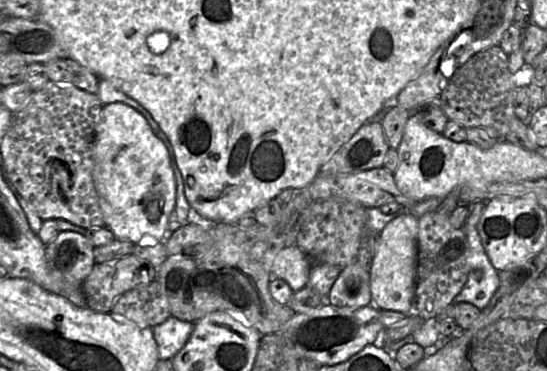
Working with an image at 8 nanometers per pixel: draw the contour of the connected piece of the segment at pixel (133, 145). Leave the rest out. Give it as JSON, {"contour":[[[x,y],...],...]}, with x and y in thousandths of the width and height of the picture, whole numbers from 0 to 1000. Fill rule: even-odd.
{"contour":[[[227,278],[190,283],[174,350],[170,431],[170,491],[192,609],[205,623],[210,642],[254,660],[298,652],[309,628],[309,580],[322,555],[322,493],[305,399],[280,358],[269,323]]]}

